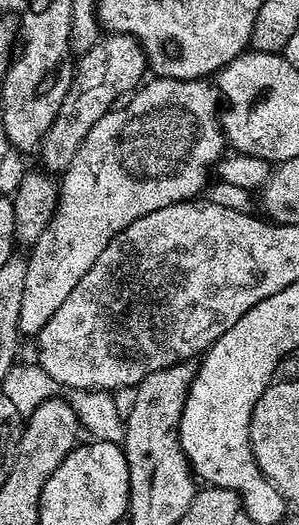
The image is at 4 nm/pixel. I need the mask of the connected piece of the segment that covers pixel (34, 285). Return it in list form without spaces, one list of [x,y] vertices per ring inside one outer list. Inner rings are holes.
[[[153,78],[150,81],[150,84],[148,82],[142,83],[124,101],[124,104],[126,103],[125,108],[121,108],[122,106],[114,107],[112,112],[103,114],[103,118],[99,118],[99,122],[95,122],[95,126],[91,126],[91,130],[87,130],[87,138],[83,138],[79,150],[75,150],[75,158],[71,158],[71,162],[65,167],[65,171],[60,173],[59,195],[55,214],[51,218],[47,230],[43,230],[43,234],[39,234],[39,242],[35,242],[28,249],[29,256],[27,255],[25,260],[26,277],[24,279],[23,302],[20,303],[18,322],[18,330],[21,334],[27,334],[27,332],[36,334],[40,332],[41,327],[51,318],[51,314],[55,314],[55,310],[59,310],[59,306],[63,306],[63,301],[67,299],[67,294],[71,294],[71,290],[75,290],[79,278],[83,278],[83,274],[87,274],[87,270],[91,270],[95,258],[99,258],[99,254],[103,254],[107,242],[111,242],[111,238],[115,238],[115,234],[127,230],[127,226],[131,226],[131,222],[135,222],[135,218],[143,218],[143,214],[151,214],[151,210],[159,210],[163,206],[171,206],[184,200],[200,197],[206,191],[206,187],[211,180],[209,172],[211,176],[211,169],[218,160],[222,159],[223,153],[227,148],[225,136],[221,132],[219,93],[216,87],[205,78],[198,80],[163,80]]]

